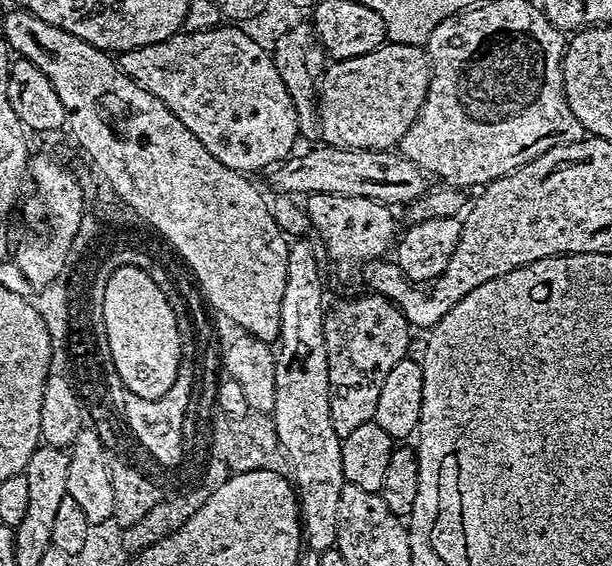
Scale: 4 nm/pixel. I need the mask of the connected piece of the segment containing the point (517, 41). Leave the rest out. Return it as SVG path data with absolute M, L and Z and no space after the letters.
M502 27L488 35L484 35L476 47L458 63L458 71L454 73L454 89L458 89L460 95L460 107L466 109L466 117L474 123L482 125L498 125L504 121L510 121L524 113L540 95L544 85L544 73L546 73L546 51L542 47L542 41L536 33L536 27L520 29L520 27Z

